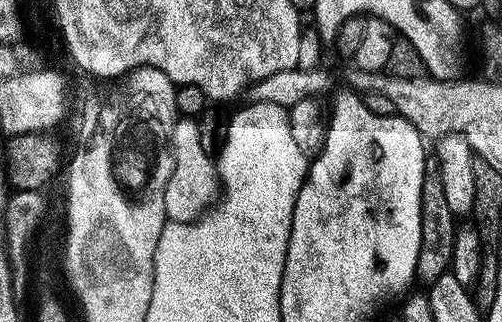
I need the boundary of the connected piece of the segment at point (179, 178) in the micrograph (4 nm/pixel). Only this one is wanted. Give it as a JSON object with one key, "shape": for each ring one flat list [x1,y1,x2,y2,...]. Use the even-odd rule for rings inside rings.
{"shape":[[185,116,179,117,172,130,170,147,173,150,174,166,164,194,165,214,171,223,189,224,219,199,221,177,218,175,215,159,211,153,204,150,200,142,198,123,193,117,191,119]]}

